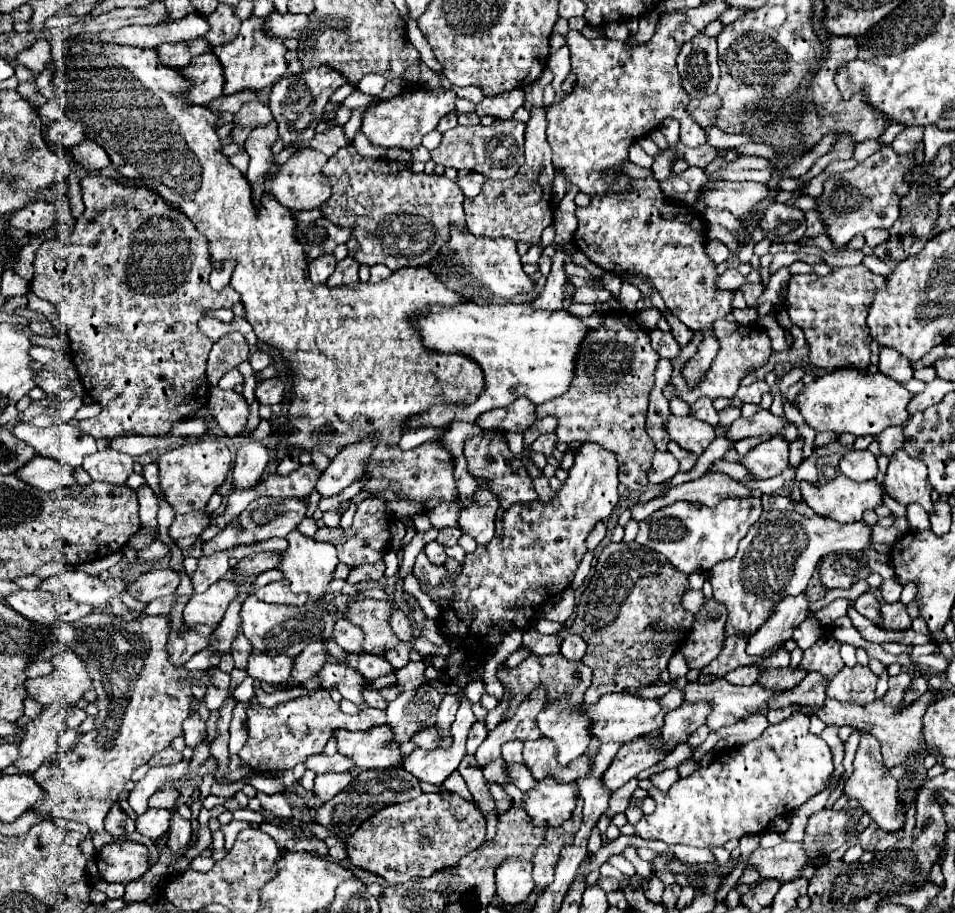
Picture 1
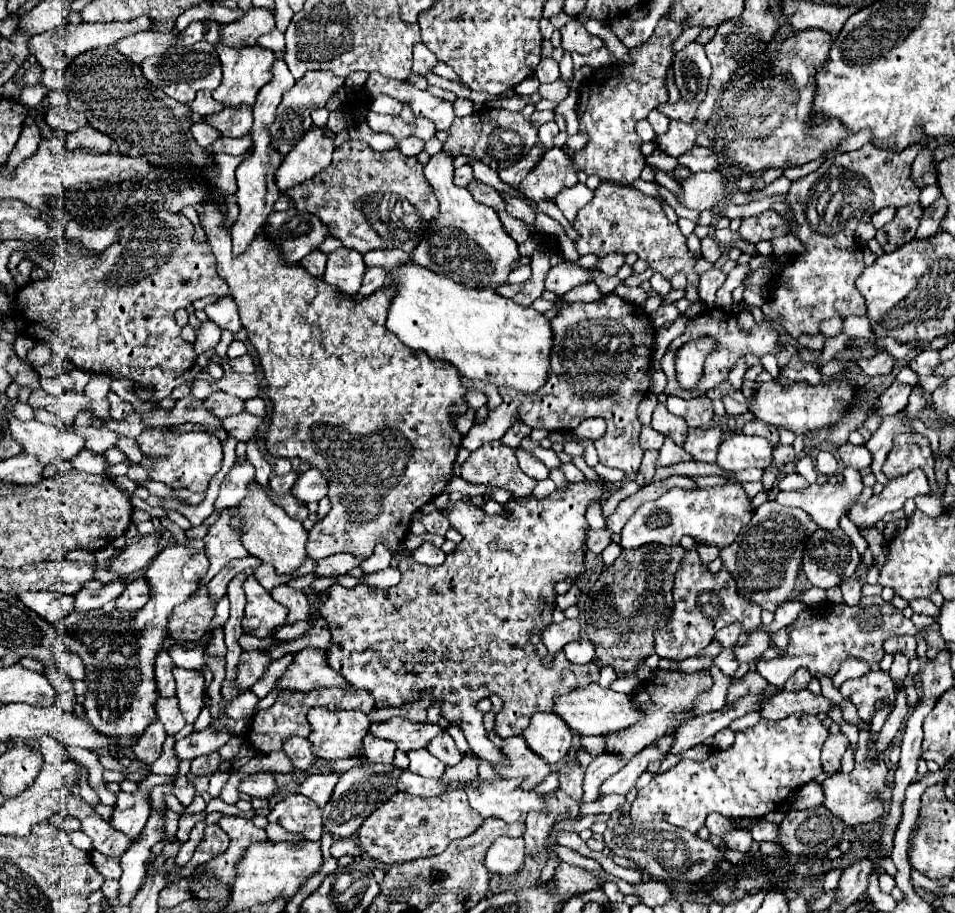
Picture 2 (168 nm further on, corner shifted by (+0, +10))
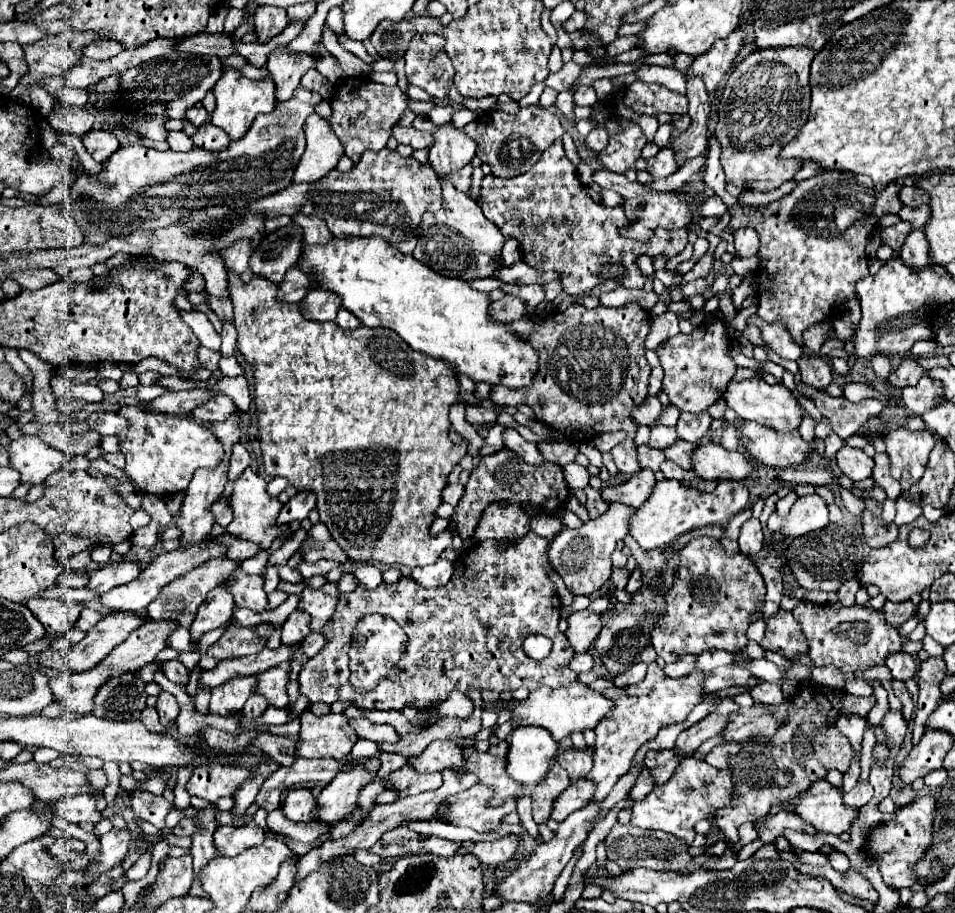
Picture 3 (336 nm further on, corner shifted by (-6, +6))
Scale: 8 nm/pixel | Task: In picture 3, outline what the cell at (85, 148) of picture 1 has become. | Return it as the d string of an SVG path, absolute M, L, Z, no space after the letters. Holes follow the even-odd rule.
M90 130L88 134L82 136L82 142L96 162L108 160L120 148L116 136L106 130Z

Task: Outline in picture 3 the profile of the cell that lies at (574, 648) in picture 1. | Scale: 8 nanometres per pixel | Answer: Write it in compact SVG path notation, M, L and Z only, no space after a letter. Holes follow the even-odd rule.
M590 652L574 654L574 658L572 658L572 662L570 662L570 668L572 668L574 672L578 672L578 674L592 670L592 668L594 668L594 658L592 658L592 654L590 654Z

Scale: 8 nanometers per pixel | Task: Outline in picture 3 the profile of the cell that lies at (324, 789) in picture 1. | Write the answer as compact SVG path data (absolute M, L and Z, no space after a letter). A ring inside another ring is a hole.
M294 788L288 792L282 810L292 822L312 822L312 810L316 810L316 796L310 788Z

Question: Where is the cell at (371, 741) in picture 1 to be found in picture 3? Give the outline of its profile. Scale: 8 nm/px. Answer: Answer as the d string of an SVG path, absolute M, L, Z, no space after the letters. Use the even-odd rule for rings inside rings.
M304 710L302 728L298 734L300 758L334 758L342 760L350 754L352 746L358 742L358 734L350 728L350 718L346 714L322 714L316 716L310 710Z

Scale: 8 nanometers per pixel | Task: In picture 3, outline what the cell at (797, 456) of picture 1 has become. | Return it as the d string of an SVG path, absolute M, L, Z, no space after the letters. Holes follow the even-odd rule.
M732 380L726 388L726 392L722 394L722 398L726 400L726 404L732 410L736 410L736 414L742 420L754 420L762 426L768 426L768 428L780 430L780 432L796 430L802 422L802 416L804 416L804 408L800 406L798 398L782 382L766 384L764 380L742 380L742 382Z

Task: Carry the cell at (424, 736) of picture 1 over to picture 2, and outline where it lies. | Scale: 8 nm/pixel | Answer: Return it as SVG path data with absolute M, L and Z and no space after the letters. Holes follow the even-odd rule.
M390 718L386 722L372 722L370 732L376 738L394 742L398 750L410 752L424 748L436 736L436 724L414 724L404 718Z

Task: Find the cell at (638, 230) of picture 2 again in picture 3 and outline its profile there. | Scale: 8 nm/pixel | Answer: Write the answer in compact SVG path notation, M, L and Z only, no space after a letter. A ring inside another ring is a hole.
M556 140L544 154L540 156L538 164L528 170L526 174L520 174L516 178L500 180L492 174L484 176L482 180L482 194L480 194L480 206L484 210L484 216L492 220L506 238L516 238L520 242L520 248L524 252L524 262L536 270L558 270L562 272L562 286L568 294L582 294L590 288L594 288L594 272L606 262L614 260L630 268L640 254L648 254L650 258L664 256L666 260L674 258L678 252L682 252L688 244L688 232L682 230L654 230L652 238L648 242L634 242L632 238L626 238L622 232L628 230L628 220L624 214L624 206L606 208L596 204L590 196L584 194L580 182L578 182L576 167L564 154L562 140Z

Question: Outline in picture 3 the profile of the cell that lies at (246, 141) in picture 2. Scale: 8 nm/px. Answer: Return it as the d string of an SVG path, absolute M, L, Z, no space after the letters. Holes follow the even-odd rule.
M206 122L200 128L198 132L192 136L194 144L198 148L204 148L204 150L210 150L210 152L220 152L220 150L226 150L228 144L230 144L230 138L228 134L224 134L218 126L210 122Z

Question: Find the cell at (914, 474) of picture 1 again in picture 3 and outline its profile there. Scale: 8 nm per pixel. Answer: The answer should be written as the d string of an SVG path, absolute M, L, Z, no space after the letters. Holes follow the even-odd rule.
M896 428L884 436L884 442L890 456L892 478L902 484L902 490L908 490L922 478L936 438L928 430L912 432L906 428Z

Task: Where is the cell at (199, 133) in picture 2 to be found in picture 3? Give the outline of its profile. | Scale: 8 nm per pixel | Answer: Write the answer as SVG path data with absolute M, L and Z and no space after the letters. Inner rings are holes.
M170 132L168 134L168 144L170 144L172 150L190 150L190 148L196 146L192 142L192 138L188 134L184 134L184 132Z

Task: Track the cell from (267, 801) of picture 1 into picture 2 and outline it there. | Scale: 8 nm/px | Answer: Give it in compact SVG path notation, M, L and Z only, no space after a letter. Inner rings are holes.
M254 772L246 780L240 782L238 790L252 796L252 798L254 796L272 798L274 790L276 790L276 780L274 780L274 776L270 772Z

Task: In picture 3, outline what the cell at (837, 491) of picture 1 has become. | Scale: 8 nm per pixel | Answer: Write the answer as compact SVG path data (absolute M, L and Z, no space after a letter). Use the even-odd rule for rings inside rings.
M808 494L808 496L796 498L788 518L778 518L776 514L772 514L768 518L768 530L772 532L780 530L788 538L796 538L828 526L828 518L830 518L830 512L828 512L826 500L818 494Z

